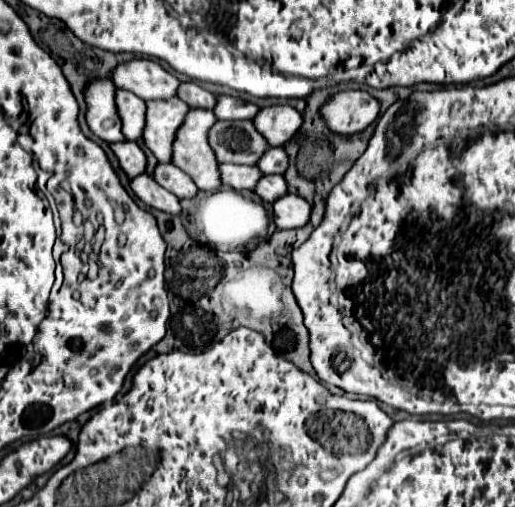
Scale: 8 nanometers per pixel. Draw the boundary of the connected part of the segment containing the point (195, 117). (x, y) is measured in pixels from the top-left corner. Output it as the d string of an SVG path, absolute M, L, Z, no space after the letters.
M190 109L190 115L186 117L186 123L182 125L182 131L178 131L178 139L174 139L174 165L180 167L184 173L188 173L200 191L218 191L222 187L220 167L218 159L208 143L208 133L212 125L216 123L214 111L194 111Z

